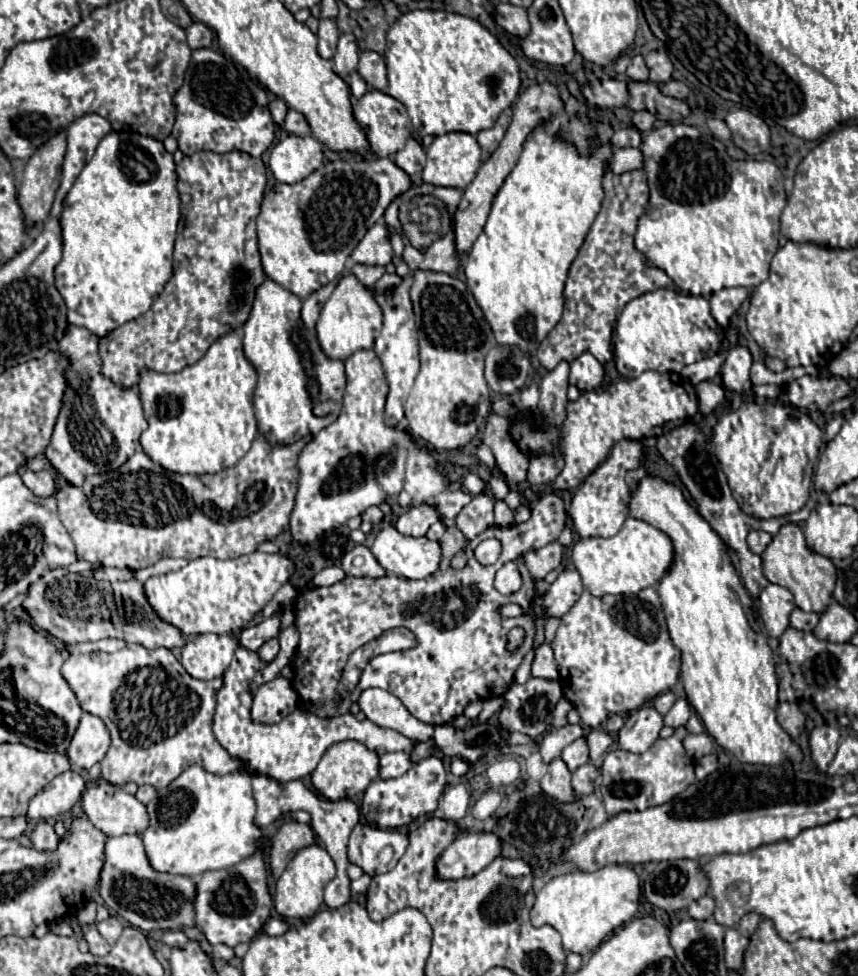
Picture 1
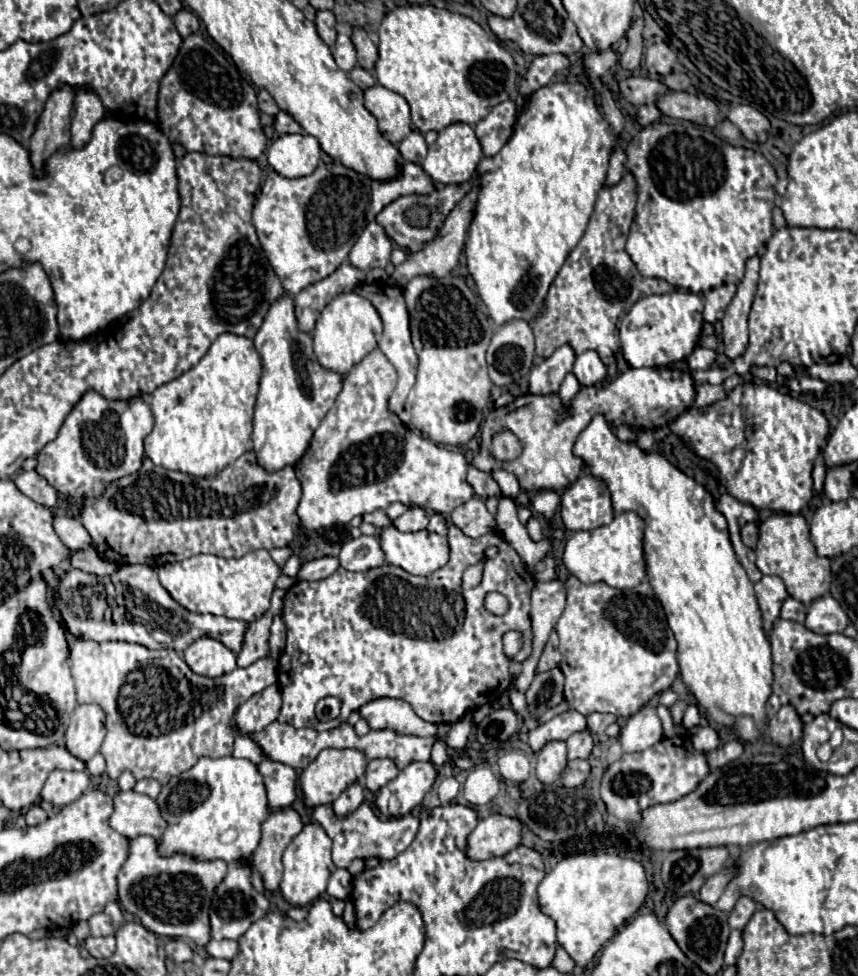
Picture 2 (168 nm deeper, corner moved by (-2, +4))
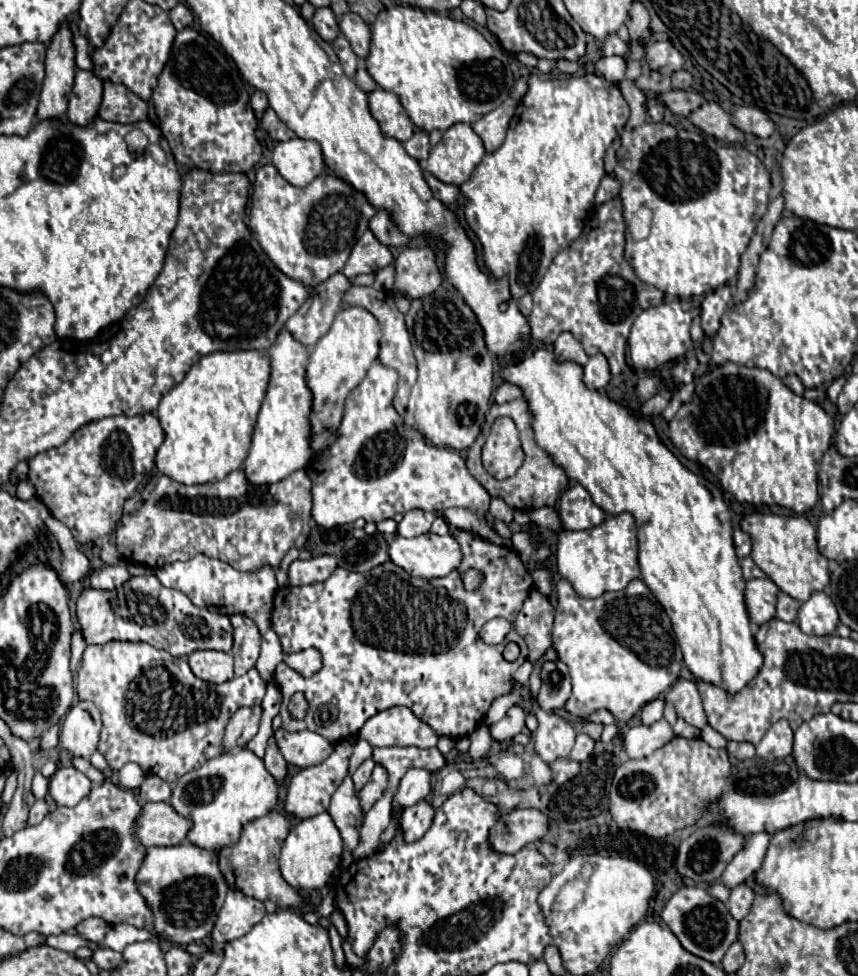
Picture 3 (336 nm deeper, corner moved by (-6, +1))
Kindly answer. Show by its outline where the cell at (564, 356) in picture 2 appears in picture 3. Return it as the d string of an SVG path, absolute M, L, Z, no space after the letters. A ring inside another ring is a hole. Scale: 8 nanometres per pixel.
M561 333L553 343L553 353L559 361L575 361L579 365L587 363L587 353L583 351L581 343L571 333Z

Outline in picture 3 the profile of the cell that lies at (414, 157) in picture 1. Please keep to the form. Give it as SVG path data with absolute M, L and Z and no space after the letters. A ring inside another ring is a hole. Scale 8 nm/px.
M415 131L413 137L403 143L403 147L405 147L405 151L407 151L411 157L415 157L417 161L423 163L423 161L427 159L427 155L429 155L429 149L431 149L431 145L429 145L429 135L427 135L425 131Z

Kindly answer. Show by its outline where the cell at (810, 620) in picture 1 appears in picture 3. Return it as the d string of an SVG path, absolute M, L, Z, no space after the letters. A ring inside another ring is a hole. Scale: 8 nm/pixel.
M779 593L777 595L777 613L775 613L775 617L781 619L781 621L795 621L799 605L801 603L797 599L789 597L787 593Z

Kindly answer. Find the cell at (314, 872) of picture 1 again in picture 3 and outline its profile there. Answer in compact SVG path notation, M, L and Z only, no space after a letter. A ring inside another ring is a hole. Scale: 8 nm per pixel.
M327 811L299 821L287 835L281 847L279 867L283 879L295 889L323 889L333 881L333 871L343 851L343 839Z

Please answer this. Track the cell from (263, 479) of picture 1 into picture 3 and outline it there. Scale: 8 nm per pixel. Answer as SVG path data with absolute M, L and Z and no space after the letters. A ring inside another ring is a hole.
M297 469L295 473L291 473L287 479L279 481L279 483L273 483L273 485L251 485L247 483L245 475L241 471L233 471L229 473L223 481L215 481L215 483L205 483L205 485L193 485L193 487L185 487L173 479L169 479L167 475L163 473L155 473L151 477L151 481L143 487L139 487L135 491L135 495L131 499L125 501L125 507L123 507L123 519L119 521L117 529L115 529L115 537L117 537L117 549L119 553L123 555L123 559L127 563L139 563L139 565L147 565L151 569L155 567L163 567L165 563L173 563L173 561L187 561L191 557L195 557L197 553L203 553L207 557L213 557L213 559L221 559L233 567L237 567L239 571L257 571L265 565L269 567L277 567L283 559L283 555L291 549L291 547L297 547L301 549L309 537L309 521L311 521L311 481L305 473L305 469Z

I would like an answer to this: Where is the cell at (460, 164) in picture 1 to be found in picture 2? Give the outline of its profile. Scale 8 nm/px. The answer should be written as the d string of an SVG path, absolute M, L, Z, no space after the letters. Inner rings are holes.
M451 124L439 132L439 138L429 146L429 154L423 162L423 170L441 184L463 184L473 176L473 168L477 168L477 160L481 160L481 144L469 124Z

